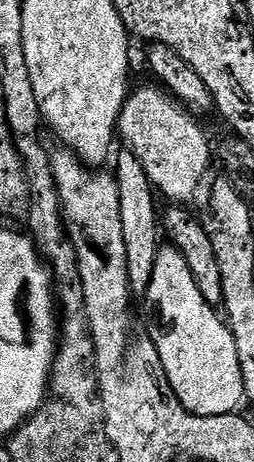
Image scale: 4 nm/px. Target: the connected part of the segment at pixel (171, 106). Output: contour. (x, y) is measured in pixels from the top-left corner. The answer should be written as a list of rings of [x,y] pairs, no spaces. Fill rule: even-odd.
[[[160,87],[134,88],[126,97],[117,119],[119,137],[143,163],[149,182],[158,194],[170,197],[173,203],[189,203],[197,193],[211,161],[211,145],[188,108],[182,107],[170,94]]]

